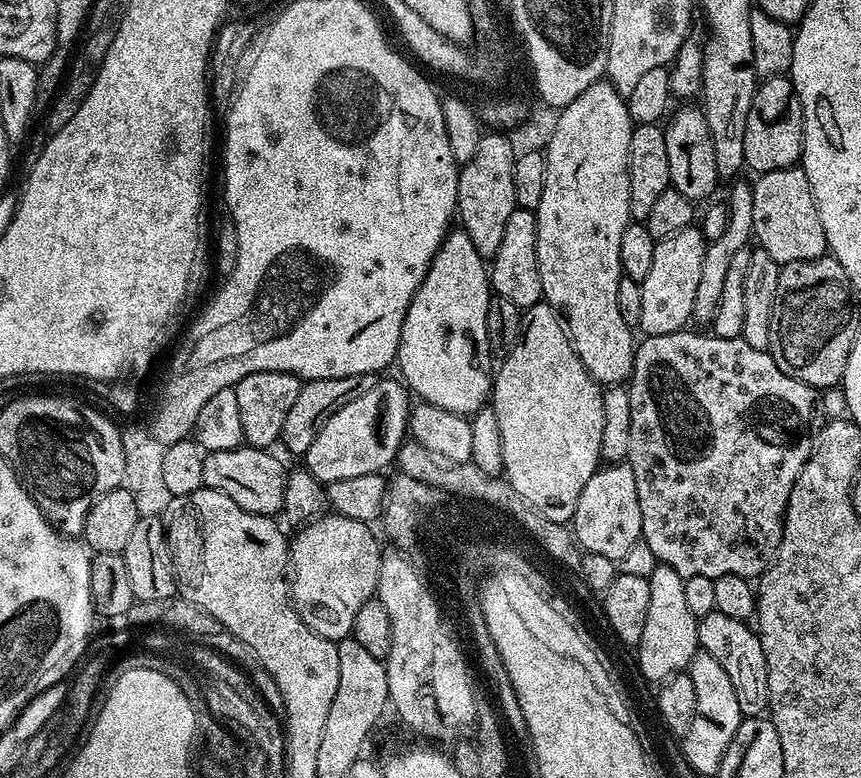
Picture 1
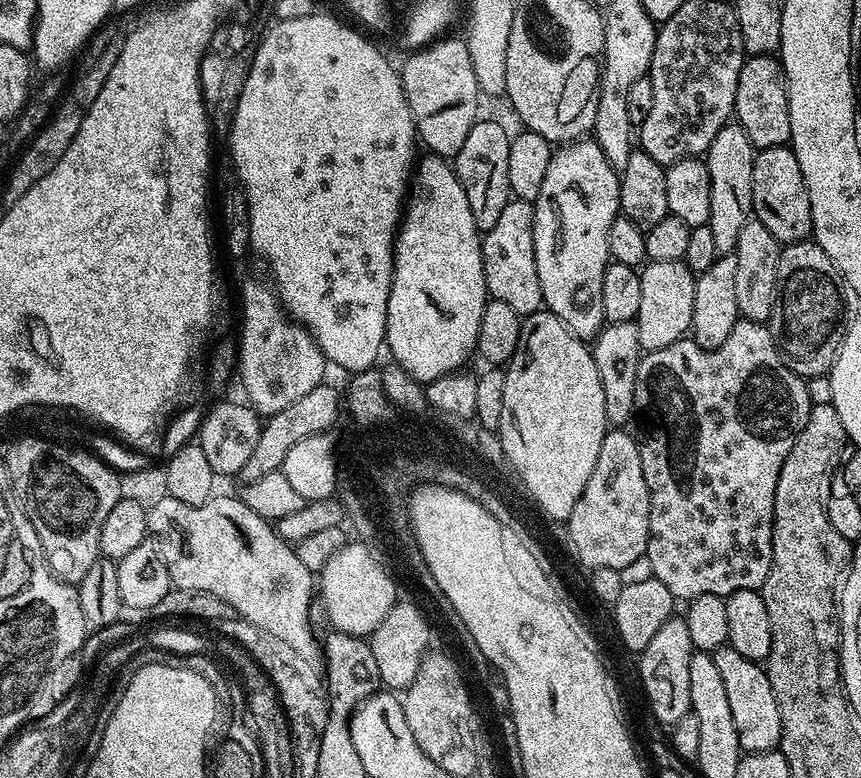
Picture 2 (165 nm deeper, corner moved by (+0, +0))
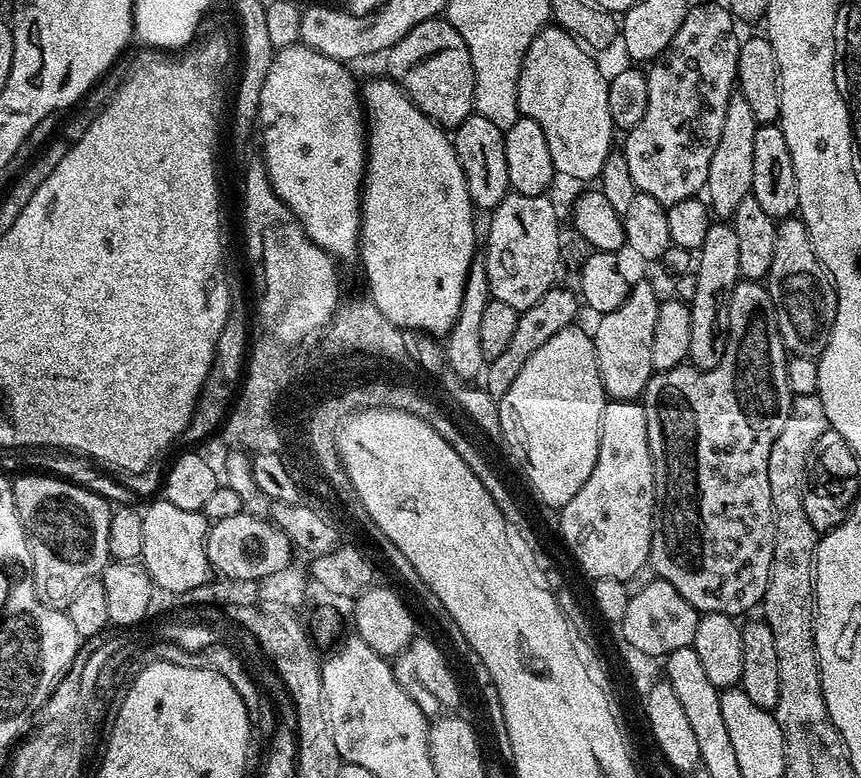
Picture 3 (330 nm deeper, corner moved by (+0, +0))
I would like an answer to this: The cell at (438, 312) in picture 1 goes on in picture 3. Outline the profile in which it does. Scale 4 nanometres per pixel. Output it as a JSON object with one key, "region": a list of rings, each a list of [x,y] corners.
{"region":[[[383,79],[372,80],[362,88],[367,148],[360,198],[358,264],[364,267],[368,279],[367,295],[390,322],[400,329],[444,338],[454,326],[458,310],[462,310],[468,267],[478,252],[476,220],[472,217],[474,205],[449,133],[422,114],[393,80]]]}

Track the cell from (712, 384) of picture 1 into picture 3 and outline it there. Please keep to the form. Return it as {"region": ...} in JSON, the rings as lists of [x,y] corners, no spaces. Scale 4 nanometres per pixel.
{"region":[[[741,279],[740,283],[734,286],[732,296],[728,300],[726,309],[726,324],[728,320],[728,336],[726,335],[726,343],[724,345],[724,357],[722,362],[718,362],[718,366],[714,366],[710,370],[701,372],[699,368],[693,368],[691,363],[685,362],[679,364],[676,368],[671,368],[665,372],[653,371],[650,382],[646,386],[642,397],[644,413],[646,414],[646,438],[650,442],[650,454],[652,455],[652,465],[654,466],[654,486],[656,487],[656,509],[652,515],[652,545],[650,546],[650,554],[648,555],[650,566],[655,570],[657,577],[666,582],[670,582],[670,586],[674,586],[674,590],[678,590],[678,594],[682,594],[682,598],[686,598],[686,602],[690,602],[690,606],[694,606],[696,611],[703,614],[705,612],[717,612],[718,614],[726,614],[733,618],[740,618],[743,612],[748,612],[752,607],[759,605],[763,601],[766,594],[766,586],[770,582],[770,566],[774,558],[774,502],[770,498],[770,474],[768,467],[770,466],[770,446],[774,446],[774,438],[778,438],[778,434],[782,434],[782,426],[786,426],[786,418],[792,409],[794,399],[793,392],[788,384],[787,368],[790,359],[789,353],[786,351],[780,331],[778,330],[778,322],[774,314],[774,302],[770,298],[767,287],[758,280]]]}

